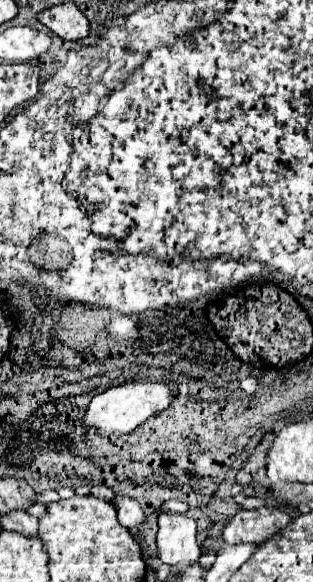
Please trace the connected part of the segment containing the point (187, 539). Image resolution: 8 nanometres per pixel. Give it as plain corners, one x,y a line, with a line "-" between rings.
161,512
157,548
165,564
177,564
183,560
197,562
201,548
195,538
195,520
175,512

